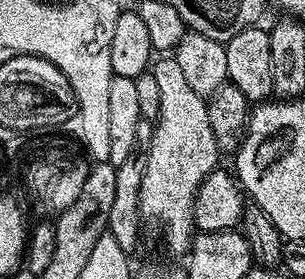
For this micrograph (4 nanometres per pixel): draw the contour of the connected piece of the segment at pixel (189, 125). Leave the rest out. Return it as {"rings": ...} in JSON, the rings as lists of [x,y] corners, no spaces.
{"rings":[[[156,58],[153,72],[161,101],[158,120],[153,127],[155,136],[151,139],[151,148],[145,151],[147,164],[145,177],[141,177],[139,214],[146,226],[148,223],[163,234],[173,254],[183,257],[188,254],[196,234],[193,201],[197,197],[197,189],[201,189],[205,177],[209,177],[209,173],[220,166],[221,152],[213,137],[207,99],[193,93],[175,58]]]}

